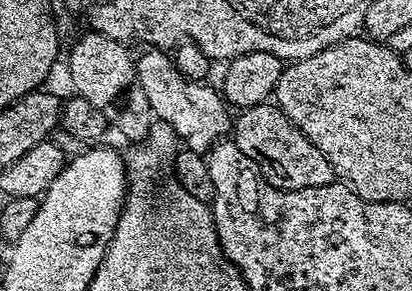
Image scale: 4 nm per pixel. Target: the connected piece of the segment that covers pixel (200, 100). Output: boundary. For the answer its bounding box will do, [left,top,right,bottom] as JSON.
[136,48,232,155]

